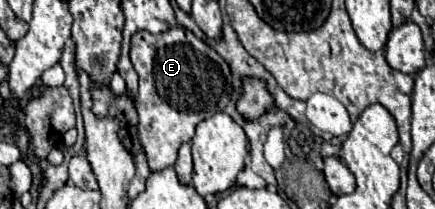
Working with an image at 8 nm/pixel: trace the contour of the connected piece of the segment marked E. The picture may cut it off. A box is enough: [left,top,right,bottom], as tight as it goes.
[130,25,234,171]

